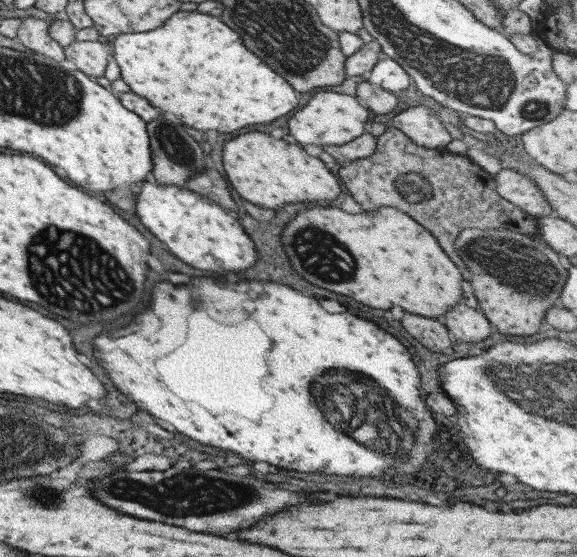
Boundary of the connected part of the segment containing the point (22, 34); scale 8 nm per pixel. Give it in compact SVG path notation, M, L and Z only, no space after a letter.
M33 17L20 18L21 27L17 31L16 39L35 53L41 53L49 58L65 61L67 60L64 47L55 42L48 33L48 27L53 21L34 19Z

